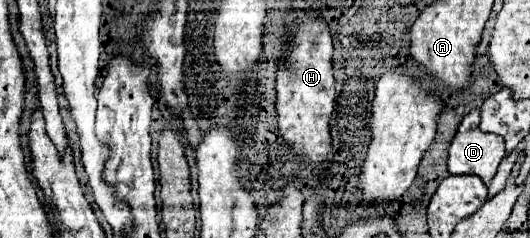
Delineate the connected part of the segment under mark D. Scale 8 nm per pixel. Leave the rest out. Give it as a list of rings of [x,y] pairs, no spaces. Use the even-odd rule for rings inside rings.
[[[480,110],[464,116],[458,132],[450,144],[448,172],[450,174],[476,174],[488,184],[496,174],[500,160],[506,156],[504,138],[480,132]]]

